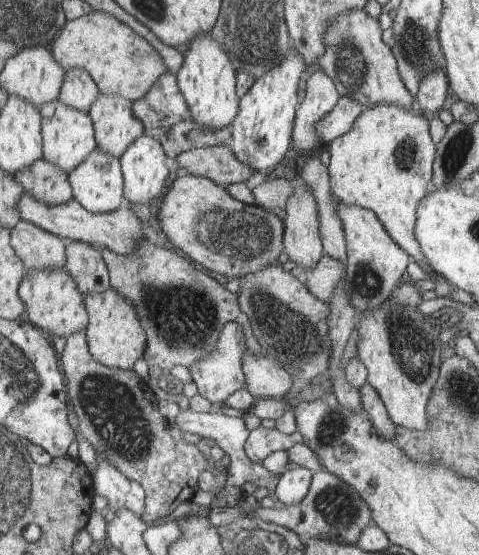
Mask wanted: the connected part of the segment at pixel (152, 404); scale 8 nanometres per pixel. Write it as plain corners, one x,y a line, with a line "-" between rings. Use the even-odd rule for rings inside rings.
86,331
73,333
66,338
60,361
63,361
64,373
67,375
68,393
77,415
79,433
95,447
101,459
111,461
115,469
119,469
125,477
137,481
145,489
148,507
144,521
153,525
155,521
169,517
175,508
179,507
180,501
191,501
192,496
199,490
199,475
208,470
207,459
195,443
186,443
181,436
178,439
173,437
174,431
171,431
169,423
161,415
158,401
149,385
133,369
123,371
109,368
94,359

